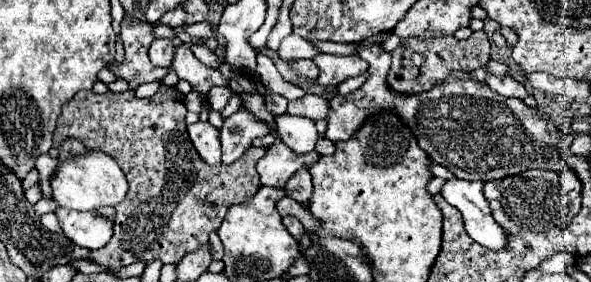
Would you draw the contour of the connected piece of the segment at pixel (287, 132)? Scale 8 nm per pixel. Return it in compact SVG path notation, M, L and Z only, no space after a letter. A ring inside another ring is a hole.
M284 113L276 115L275 122L279 136L295 154L309 154L315 150L315 142L319 134L313 120Z

